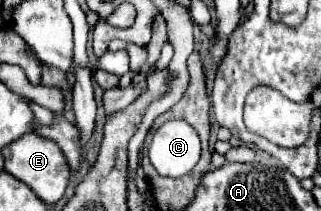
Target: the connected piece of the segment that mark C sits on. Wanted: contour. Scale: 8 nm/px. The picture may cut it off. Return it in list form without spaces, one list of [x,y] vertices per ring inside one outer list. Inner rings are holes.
[[[171,120],[157,128],[149,146],[149,158],[161,176],[183,176],[199,160],[197,132],[183,120]]]

